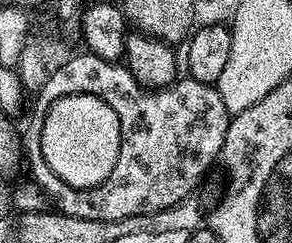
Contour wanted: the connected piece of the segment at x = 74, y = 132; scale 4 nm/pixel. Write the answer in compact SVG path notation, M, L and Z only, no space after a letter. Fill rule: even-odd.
M89 92L63 95L46 110L38 143L45 166L74 188L93 188L101 184L114 169L116 147L88 147L88 143L80 139L80 119L88 119L88 111L96 111ZM72 159L76 159L76 167L72 167Z

